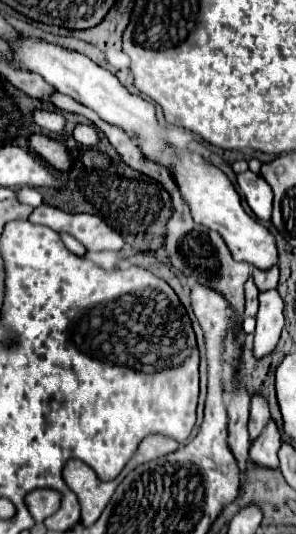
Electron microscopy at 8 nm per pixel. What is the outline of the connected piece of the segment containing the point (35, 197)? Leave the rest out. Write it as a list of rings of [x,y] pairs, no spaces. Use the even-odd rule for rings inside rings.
[[[23,187],[23,189],[19,189],[19,191],[17,191],[17,199],[19,199],[21,203],[31,205],[31,207],[39,207],[39,205],[43,203],[41,193],[35,191],[35,189],[31,189],[31,187]]]

